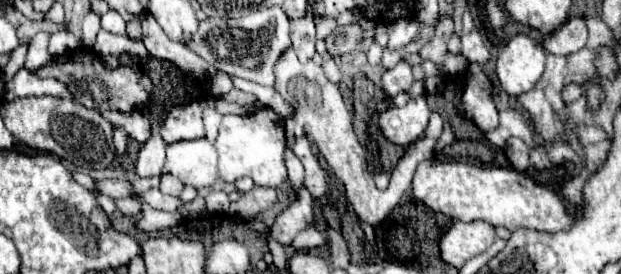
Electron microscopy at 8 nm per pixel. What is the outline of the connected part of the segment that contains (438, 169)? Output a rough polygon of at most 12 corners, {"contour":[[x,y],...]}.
{"contour":[[422,161],[414,197],[458,221],[560,231],[564,199],[520,171]]}

